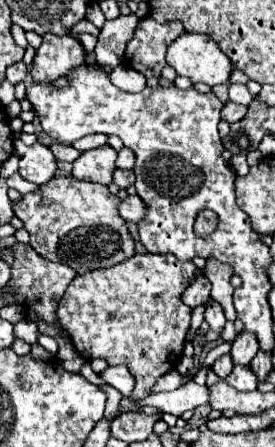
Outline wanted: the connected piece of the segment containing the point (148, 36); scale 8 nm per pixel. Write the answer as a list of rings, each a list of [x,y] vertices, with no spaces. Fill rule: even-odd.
[[[152,16],[142,18],[126,48],[128,66],[146,78],[160,76],[162,68],[166,66],[166,60],[164,60],[166,48],[182,32],[184,32],[184,26],[180,26],[180,22],[160,24]]]

